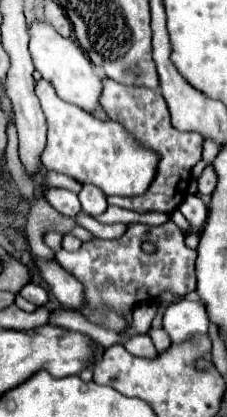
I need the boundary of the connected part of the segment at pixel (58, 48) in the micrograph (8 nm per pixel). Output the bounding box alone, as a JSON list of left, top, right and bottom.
[30,20,102,112]

